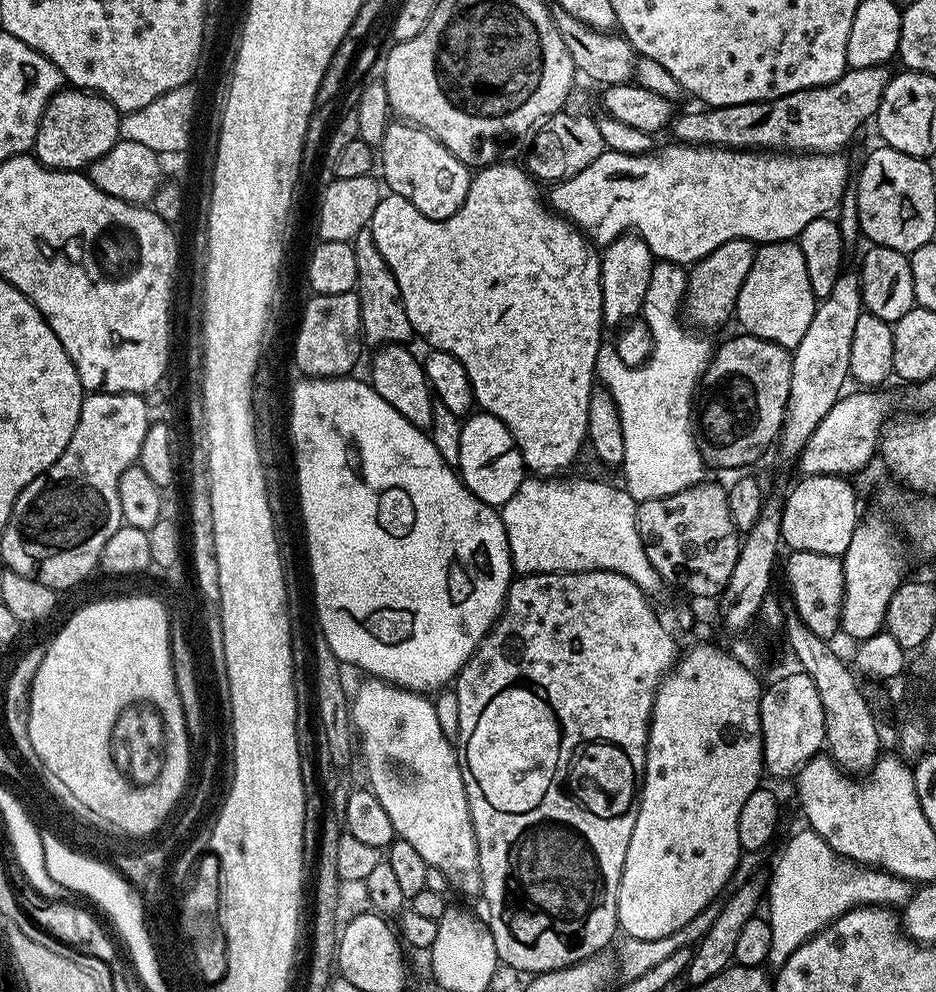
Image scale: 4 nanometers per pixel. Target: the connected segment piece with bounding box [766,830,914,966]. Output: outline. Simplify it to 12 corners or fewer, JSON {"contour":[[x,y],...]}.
{"contour":[[789,838],[766,884],[768,960],[851,908],[903,906],[911,880]]}

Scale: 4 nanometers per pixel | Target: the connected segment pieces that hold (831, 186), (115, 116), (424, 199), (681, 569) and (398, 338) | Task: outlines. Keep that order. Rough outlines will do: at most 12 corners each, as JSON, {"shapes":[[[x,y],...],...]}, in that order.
{"shapes":[[[668,142],[551,185],[603,246],[691,266],[839,209],[840,154]],[[61,89],[39,120],[33,155],[85,169],[121,139],[104,96]],[[389,123],[383,183],[431,220],[450,218],[470,169],[424,128]],[[728,488],[639,501],[637,528],[667,585],[719,597],[741,537]],[[371,227],[351,241],[364,344],[409,343],[398,282]]]}

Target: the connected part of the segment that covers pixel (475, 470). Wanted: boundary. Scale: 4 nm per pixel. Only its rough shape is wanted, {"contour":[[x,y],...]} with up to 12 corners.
{"contour":[[477,411],[461,423],[458,475],[499,509],[525,480],[506,426]]}

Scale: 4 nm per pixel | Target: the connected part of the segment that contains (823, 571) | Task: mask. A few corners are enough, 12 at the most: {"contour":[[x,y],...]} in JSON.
{"contour":[[792,552],[795,615],[823,640],[840,632],[844,562]]}

